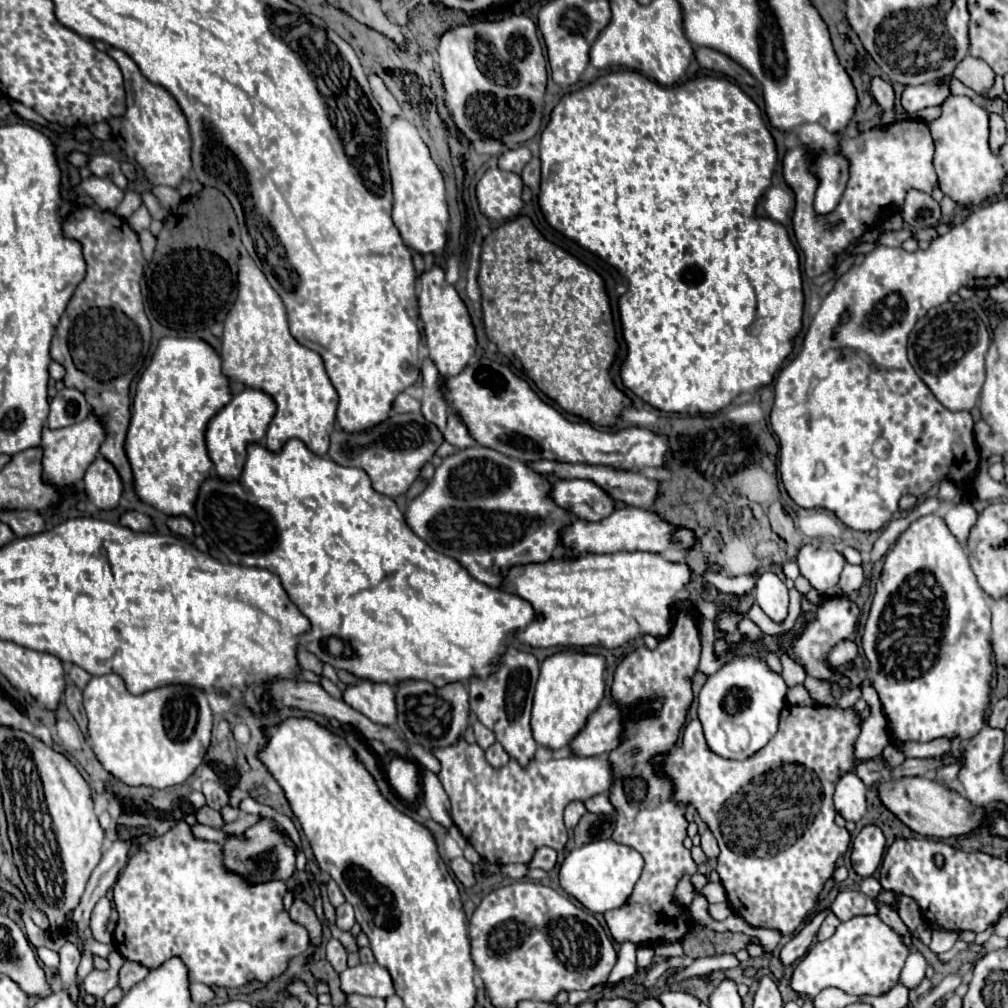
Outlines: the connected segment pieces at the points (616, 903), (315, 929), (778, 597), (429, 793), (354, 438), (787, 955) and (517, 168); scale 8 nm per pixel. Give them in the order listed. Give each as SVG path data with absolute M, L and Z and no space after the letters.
M594 839L570 851L560 869L560 885L568 895L572 895L592 913L606 913L622 907L632 895L634 885L644 869L644 859L636 849L620 845L612 839Z
M294 897L294 905L290 907L290 917L292 917L296 923L300 923L300 925L304 925L304 927L308 929L308 933L310 933L310 943L312 943L314 947L320 947L320 945L322 945L322 925L320 925L320 921L316 919L312 907L308 907L300 897Z
M764 573L756 583L756 603L776 623L782 623L788 615L788 589L784 581L774 573Z
M422 767L422 799L424 799L424 805L428 807L432 819L436 823L440 823L442 827L450 829L454 825L452 821L452 815L450 815L450 799L438 779L436 773L432 773L430 769L424 769Z
M420 411L404 415L390 413L388 419L366 431L348 433L344 429L336 429L330 435L328 457L338 465L364 469L370 475L372 487L378 493L386 497L398 497L408 491L412 481L418 477L422 465L432 459L440 443L442 433L432 423L428 423Z
M828 911L818 913L808 925L804 925L804 929L802 929L800 933L796 933L796 935L782 947L782 951L780 951L780 961L782 961L784 967L790 967L790 965L794 965L798 959L804 957L804 953L808 951L810 943L814 941L816 931L818 931L818 927L820 927L820 923L822 923L822 919L824 919L826 915L828 915Z
M516 147L516 149L508 149L504 155L500 155L498 159L498 167L504 171L512 171L512 173L522 173L524 165L532 159L532 153L528 147Z

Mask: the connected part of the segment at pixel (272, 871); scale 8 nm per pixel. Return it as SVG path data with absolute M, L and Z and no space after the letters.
M262 817L256 825L248 827L240 837L228 837L222 843L222 863L226 871L240 875L250 885L268 881L288 881L296 871L296 847L290 835L270 817Z

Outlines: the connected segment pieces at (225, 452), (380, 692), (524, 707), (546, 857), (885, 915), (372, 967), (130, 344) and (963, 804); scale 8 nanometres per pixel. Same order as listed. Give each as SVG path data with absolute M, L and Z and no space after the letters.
M246 387L244 391L234 395L232 401L224 409L220 409L214 419L210 419L208 431L206 431L206 447L214 463L214 473L218 477L230 481L242 473L242 467L246 461L246 445L260 443L264 439L274 413L276 413L276 403L268 393Z
M360 679L356 685L348 685L342 693L342 701L380 725L396 725L394 689L388 683L374 683Z
M516 651L516 653L504 653L500 657L498 669L490 673L486 679L480 677L468 679L472 713L478 717L482 725L494 731L496 739L504 745L506 753L520 763L528 763L528 759L532 759L536 753L536 741L530 729L530 711L532 711L532 697L534 697L534 685L538 681L538 673L540 667L536 657L532 653Z
M540 847L540 851L536 851L536 855L530 861L530 867L540 867L544 871L552 871L556 865L556 851L550 847Z
M876 903L876 907L878 907L878 917L884 923L888 923L894 931L900 931L900 935L904 935L904 939L908 939L908 943L910 943L910 931L904 925L904 921L898 917L898 911L890 903Z
M378 963L350 967L340 973L340 981L342 981L342 991L346 995L358 993L358 995L382 997L382 999L394 995L392 977Z
M78 207L64 219L64 235L70 239L78 239L84 249L84 259L88 265L86 279L76 287L60 325L56 327L56 335L52 339L50 357L66 367L64 385L76 387L82 391L92 407L92 411L100 417L104 417L106 425L106 439L100 447L100 453L116 467L122 481L128 487L134 487L134 475L130 469L130 461L126 455L126 433L130 427L130 399L128 399L128 387L134 379L134 373L138 373L144 365L144 359L150 349L150 321L144 313L142 295L140 295L140 277L144 273L144 255L138 243L136 231L128 227L128 223L120 217L116 217L110 211L100 211L98 207Z
M900 777L886 783L878 783L878 795L882 803L912 831L928 837L956 837L970 833L978 825L982 825L984 813L980 809L972 809L968 799L964 799L956 789L950 789L942 783L924 779L924 777Z

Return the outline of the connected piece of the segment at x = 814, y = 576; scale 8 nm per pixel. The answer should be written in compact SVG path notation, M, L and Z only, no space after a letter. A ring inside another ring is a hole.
M804 545L796 557L796 563L800 567L800 575L806 577L816 591L824 593L828 587L838 583L846 561L836 549L824 551L814 545Z

